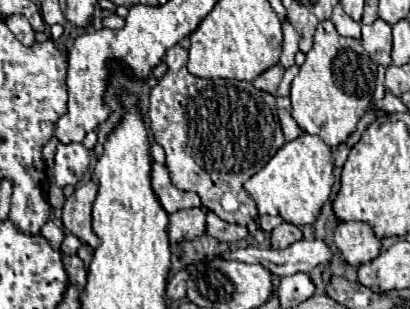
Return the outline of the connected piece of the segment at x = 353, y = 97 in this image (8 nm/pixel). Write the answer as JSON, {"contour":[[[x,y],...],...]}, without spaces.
{"contour":[[[322,21],[314,33],[314,45],[292,81],[292,117],[304,133],[318,135],[330,149],[336,149],[356,131],[360,117],[372,103],[374,87],[376,65],[360,41],[338,35],[330,21]]]}

